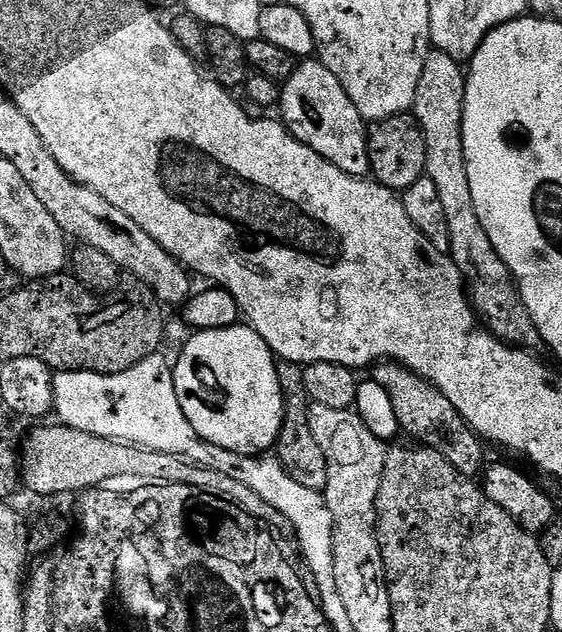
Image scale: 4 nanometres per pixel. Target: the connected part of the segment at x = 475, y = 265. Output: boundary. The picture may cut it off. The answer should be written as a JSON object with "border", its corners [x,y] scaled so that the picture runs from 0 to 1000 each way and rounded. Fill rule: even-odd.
{"border":[[[765,81],[747,117],[747,136],[740,142],[733,172],[733,182],[754,212],[758,277],[776,288],[776,307],[783,307],[783,326],[790,326],[790,345],[797,351],[797,403],[822,435],[822,448],[843,492],[888,538],[950,554],[959,549],[961,533],[922,462],[915,435],[904,427],[897,408],[883,402],[868,370],[861,370],[861,358],[854,358],[854,345],[847,345],[822,236],[827,147],[829,114],[824,103],[797,85]]]}

